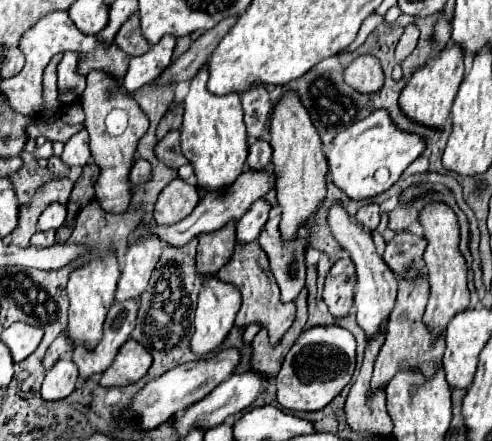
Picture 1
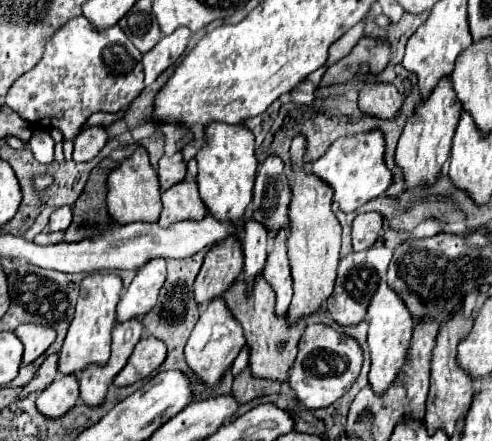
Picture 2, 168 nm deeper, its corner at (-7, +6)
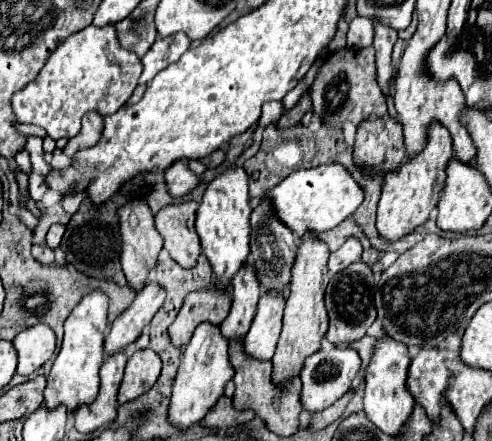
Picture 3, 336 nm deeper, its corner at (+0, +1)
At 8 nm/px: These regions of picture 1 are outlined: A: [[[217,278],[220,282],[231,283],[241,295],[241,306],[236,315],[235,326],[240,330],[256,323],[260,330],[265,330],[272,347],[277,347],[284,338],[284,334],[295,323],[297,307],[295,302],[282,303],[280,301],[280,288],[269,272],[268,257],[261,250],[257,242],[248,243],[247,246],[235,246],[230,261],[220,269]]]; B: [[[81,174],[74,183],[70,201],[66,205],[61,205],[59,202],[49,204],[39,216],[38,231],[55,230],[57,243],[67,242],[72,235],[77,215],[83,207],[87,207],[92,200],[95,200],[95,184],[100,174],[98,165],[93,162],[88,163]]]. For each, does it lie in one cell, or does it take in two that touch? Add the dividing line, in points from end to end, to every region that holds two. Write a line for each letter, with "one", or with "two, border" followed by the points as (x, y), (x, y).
A: one
B: two, border (65, 205), (65, 219), (62, 225), (55, 230)

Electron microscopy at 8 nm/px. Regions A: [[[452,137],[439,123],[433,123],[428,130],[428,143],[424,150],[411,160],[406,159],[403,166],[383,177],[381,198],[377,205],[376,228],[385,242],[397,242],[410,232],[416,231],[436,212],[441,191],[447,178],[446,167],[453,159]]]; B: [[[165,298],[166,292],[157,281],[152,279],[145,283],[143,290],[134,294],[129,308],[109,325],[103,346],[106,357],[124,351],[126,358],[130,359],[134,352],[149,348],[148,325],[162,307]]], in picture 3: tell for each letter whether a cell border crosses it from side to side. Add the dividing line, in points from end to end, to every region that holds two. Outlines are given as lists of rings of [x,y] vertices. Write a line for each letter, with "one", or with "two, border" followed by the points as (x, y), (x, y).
A: one
B: two, border (147, 328), (135, 339), (124, 350)

